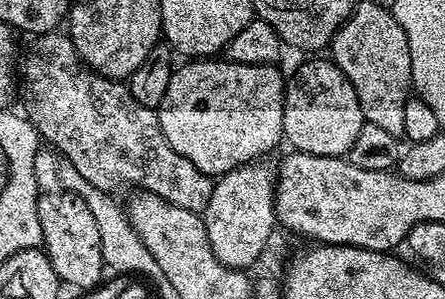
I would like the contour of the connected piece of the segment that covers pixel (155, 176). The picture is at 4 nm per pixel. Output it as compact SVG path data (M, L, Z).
M65 32L39 33L29 40L26 50L21 50L16 68L20 78L20 105L22 101L25 116L34 124L45 144L47 141L50 145L58 145L58 153L70 160L80 175L102 192L118 195L121 189L126 189L155 193L160 195L160 199L168 199L168 203L176 203L176 207L184 207L184 211L205 214L208 199L212 199L215 178L200 171L196 163L188 163L184 155L172 151L158 126L157 112L144 107L144 103L136 103L129 84L91 69L75 53L74 45Z

